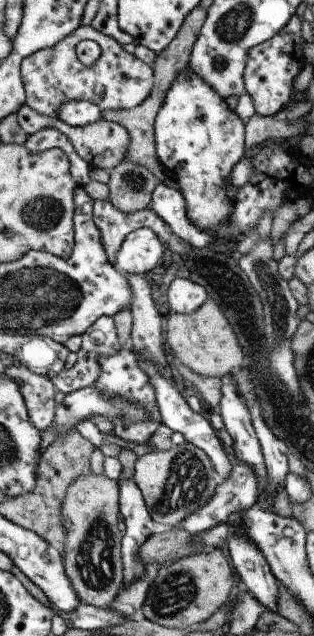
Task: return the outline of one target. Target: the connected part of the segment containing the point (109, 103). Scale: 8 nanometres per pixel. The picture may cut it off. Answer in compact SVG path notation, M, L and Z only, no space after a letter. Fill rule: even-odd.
M81 25L55 46L39 49L25 57L20 66L20 75L26 103L41 114L54 117L59 107L70 100L91 101L101 110L128 111L139 106L149 96L154 83L151 66L127 52L113 37L91 25ZM87 38L95 40L101 48L100 58L91 67L86 67L75 55L77 44Z

